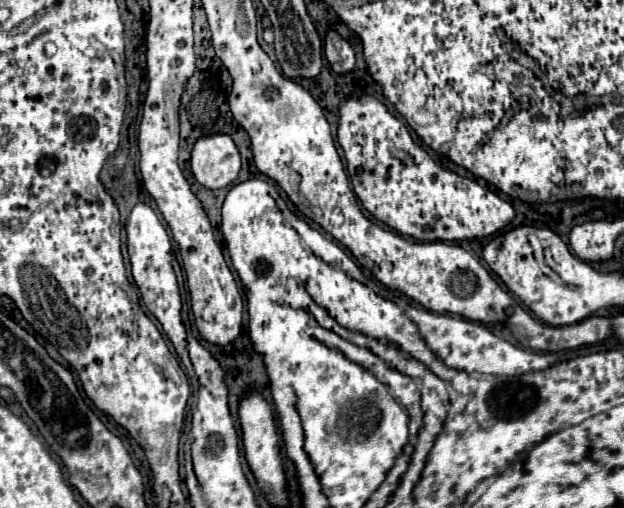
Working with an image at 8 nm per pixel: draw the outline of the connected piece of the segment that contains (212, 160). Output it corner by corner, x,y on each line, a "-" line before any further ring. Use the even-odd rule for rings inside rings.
201,135
191,149
191,173
207,189
227,187
241,171
241,155
231,135

